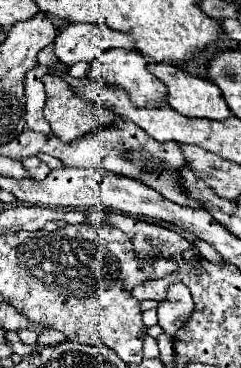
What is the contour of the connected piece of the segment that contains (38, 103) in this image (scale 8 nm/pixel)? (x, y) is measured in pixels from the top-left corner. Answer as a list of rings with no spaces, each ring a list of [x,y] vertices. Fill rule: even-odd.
[[[34,66],[26,74],[26,126],[30,130],[38,130],[44,134],[52,134],[48,120],[44,118],[44,104],[46,104],[46,92],[42,78],[48,74],[46,66]]]

